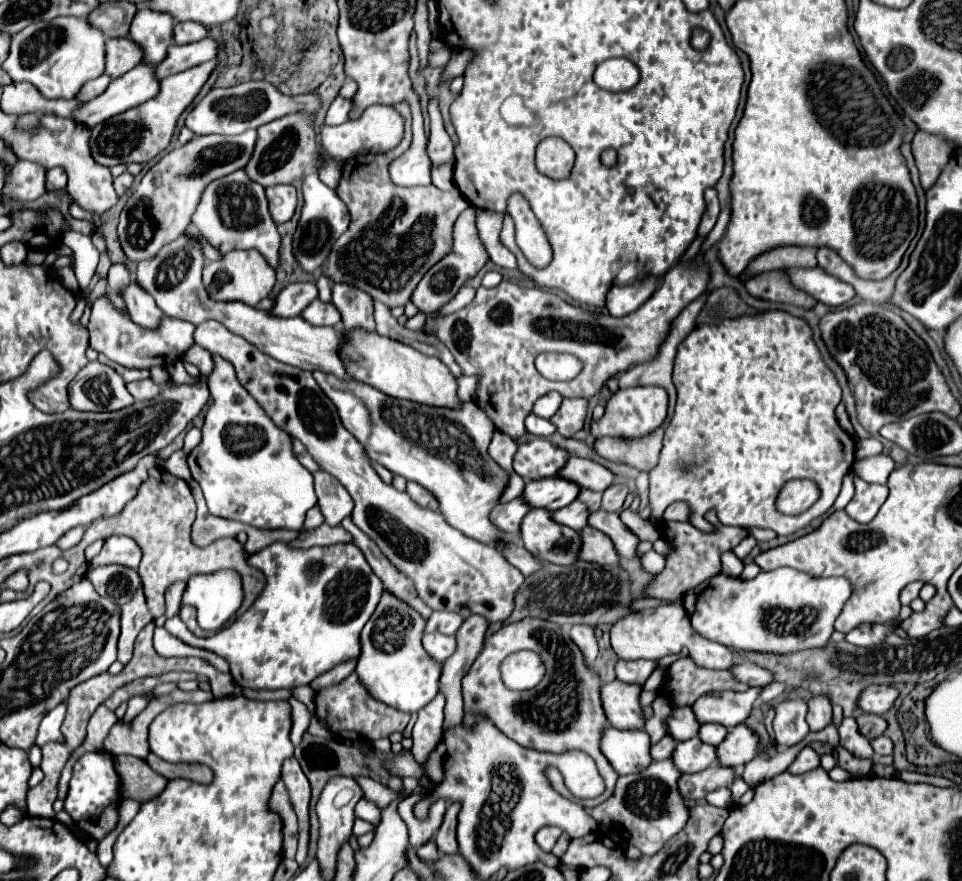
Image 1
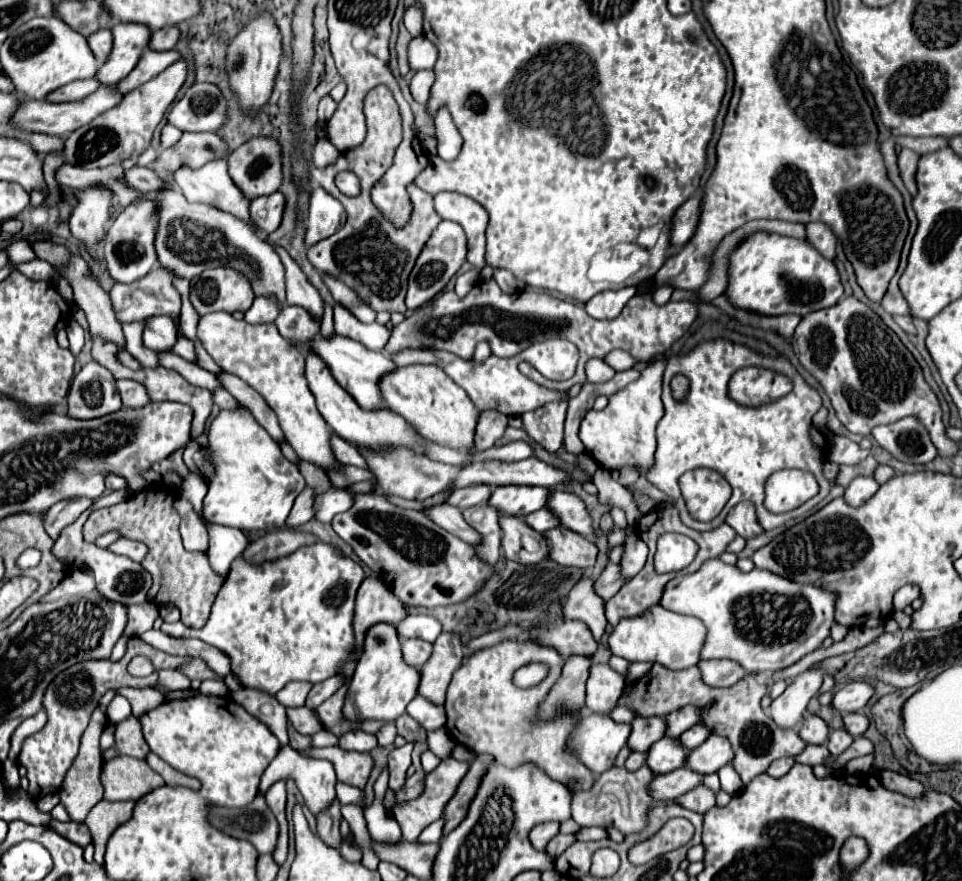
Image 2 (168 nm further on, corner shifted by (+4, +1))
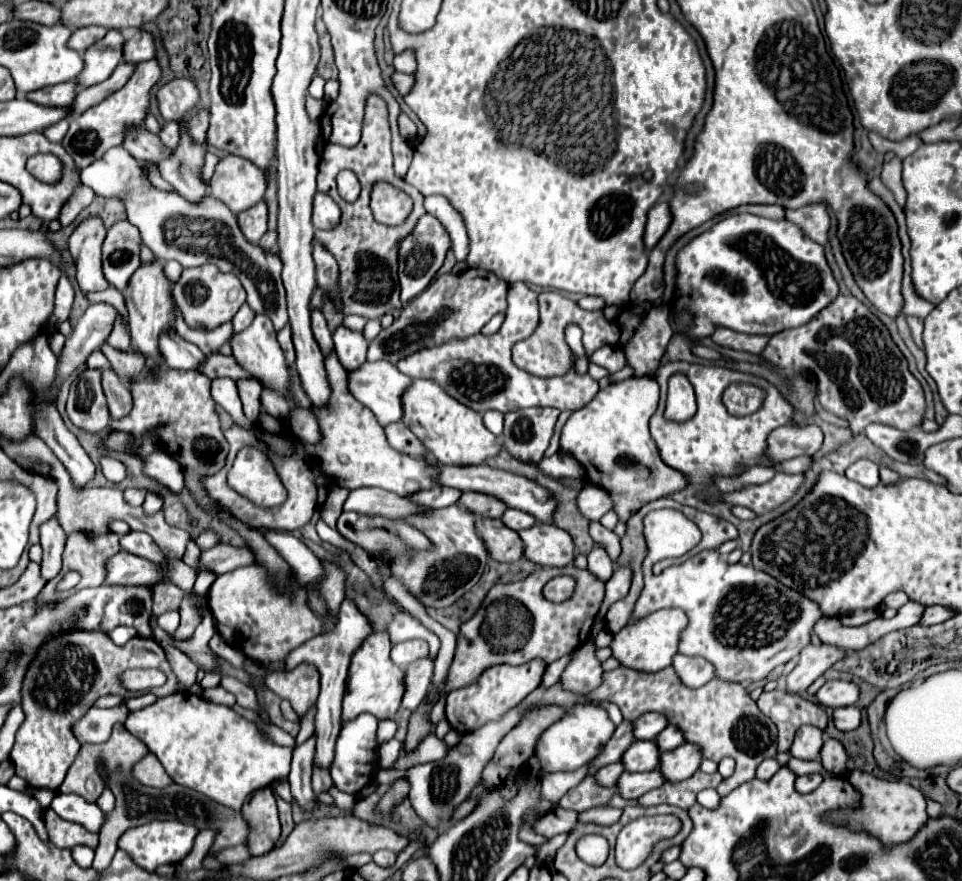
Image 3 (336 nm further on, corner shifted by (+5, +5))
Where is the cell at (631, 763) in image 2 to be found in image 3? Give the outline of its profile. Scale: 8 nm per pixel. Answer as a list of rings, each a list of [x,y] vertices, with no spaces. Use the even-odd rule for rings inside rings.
[[[618,761],[618,763],[612,763],[612,765],[596,771],[594,779],[596,779],[596,783],[598,783],[600,787],[614,787],[614,783],[616,783],[616,779],[620,777],[622,771],[624,771],[624,769],[622,769],[622,763]]]

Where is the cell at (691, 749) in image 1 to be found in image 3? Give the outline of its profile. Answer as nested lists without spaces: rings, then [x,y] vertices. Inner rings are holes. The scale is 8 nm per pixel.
[[[636,741],[622,755],[624,771],[652,771],[658,767],[658,747],[654,741]]]

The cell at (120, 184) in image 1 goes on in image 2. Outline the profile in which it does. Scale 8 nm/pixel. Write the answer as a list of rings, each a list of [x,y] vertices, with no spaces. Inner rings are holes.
[[[131,167],[131,169],[127,169],[123,173],[123,181],[125,181],[127,187],[131,187],[135,191],[151,191],[153,187],[159,187],[159,183],[161,183],[149,167]]]

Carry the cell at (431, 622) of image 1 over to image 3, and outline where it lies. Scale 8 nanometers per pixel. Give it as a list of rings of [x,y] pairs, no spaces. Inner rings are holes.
[[[396,613],[392,621],[386,625],[386,633],[392,643],[408,641],[408,639],[424,639],[430,645],[430,659],[436,659],[440,641],[434,633],[430,633],[418,619],[408,613]]]

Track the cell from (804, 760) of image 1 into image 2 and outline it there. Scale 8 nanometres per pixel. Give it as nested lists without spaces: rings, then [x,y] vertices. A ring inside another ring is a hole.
[[[789,757],[789,759],[779,759],[777,763],[771,763],[771,767],[769,767],[769,775],[771,777],[783,777],[791,767],[795,765],[795,757]]]

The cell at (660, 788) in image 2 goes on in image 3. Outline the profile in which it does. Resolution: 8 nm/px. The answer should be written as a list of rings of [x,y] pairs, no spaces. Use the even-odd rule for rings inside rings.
[[[658,769],[646,773],[622,773],[616,781],[616,793],[622,799],[638,799],[660,785],[664,785],[664,779]]]

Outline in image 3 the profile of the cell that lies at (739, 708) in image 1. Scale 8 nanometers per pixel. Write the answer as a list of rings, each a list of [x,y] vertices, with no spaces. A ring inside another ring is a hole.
[[[644,713],[638,719],[632,721],[632,733],[634,739],[654,739],[654,735],[660,733],[660,729],[664,729],[664,715],[656,715],[656,713]]]

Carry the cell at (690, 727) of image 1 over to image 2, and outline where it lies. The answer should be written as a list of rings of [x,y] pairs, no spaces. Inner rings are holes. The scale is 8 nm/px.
[[[635,717],[631,725],[633,731],[629,737],[629,747],[633,751],[649,751],[649,747],[663,739],[667,731],[665,717]]]

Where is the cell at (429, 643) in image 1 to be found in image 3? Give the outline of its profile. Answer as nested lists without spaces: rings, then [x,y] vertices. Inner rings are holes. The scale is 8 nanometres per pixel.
[[[412,639],[412,641],[404,641],[392,647],[390,651],[390,659],[398,665],[398,667],[406,667],[410,663],[414,663],[416,659],[422,659],[428,655],[428,643],[420,641],[420,639]]]

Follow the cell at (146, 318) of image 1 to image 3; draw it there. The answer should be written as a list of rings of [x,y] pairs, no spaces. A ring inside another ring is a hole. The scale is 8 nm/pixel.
[[[178,333],[164,335],[164,339],[160,339],[160,351],[164,355],[164,363],[178,371],[200,371],[204,361],[204,353],[196,345],[180,339]]]

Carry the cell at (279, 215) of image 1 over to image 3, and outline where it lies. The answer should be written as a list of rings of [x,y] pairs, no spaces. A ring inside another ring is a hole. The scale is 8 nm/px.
[[[264,201],[256,203],[254,207],[238,215],[238,225],[250,243],[258,243],[260,237],[266,233],[266,219],[268,219],[268,207]]]

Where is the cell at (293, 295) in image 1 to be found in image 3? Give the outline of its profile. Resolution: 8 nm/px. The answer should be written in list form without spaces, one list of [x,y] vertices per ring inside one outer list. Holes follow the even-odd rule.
[[[242,305],[240,311],[238,311],[238,313],[234,315],[234,319],[232,319],[232,329],[234,329],[234,333],[244,331],[244,329],[248,327],[248,323],[252,323],[252,315],[254,315],[254,311],[252,311],[248,305]]]

